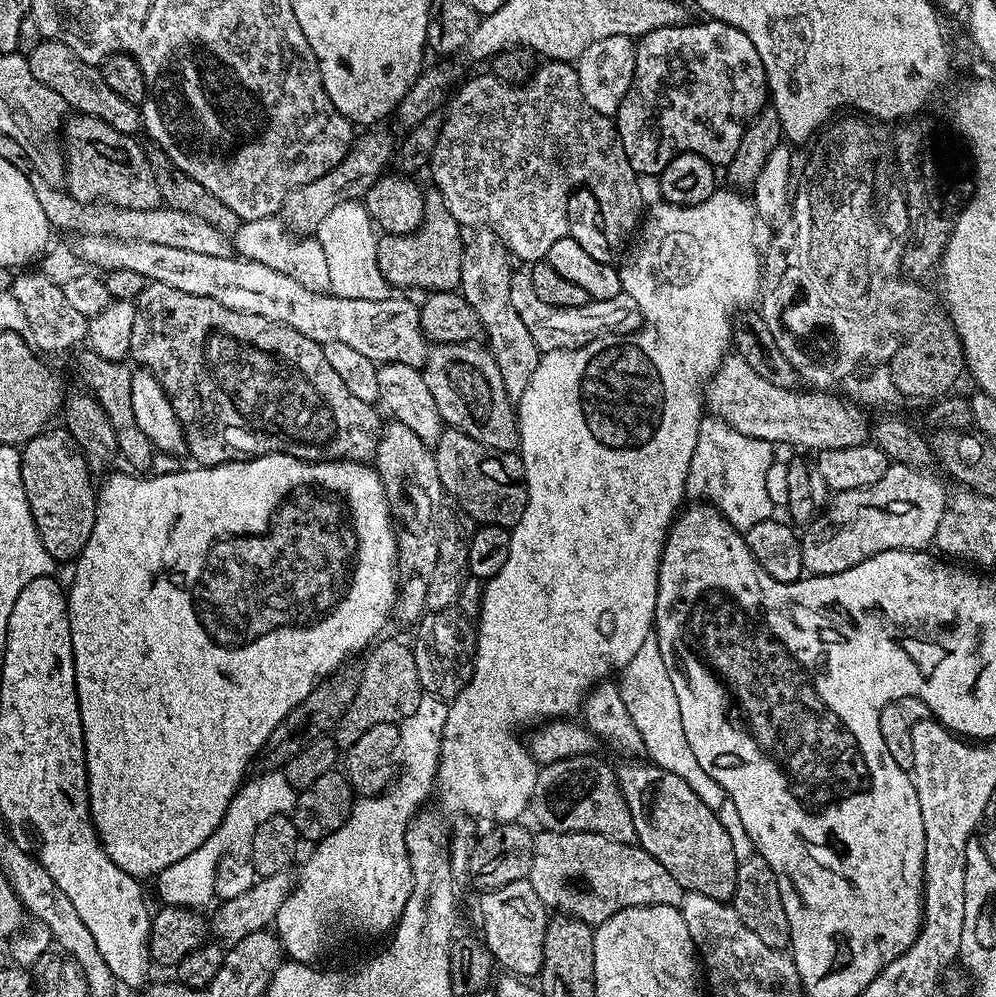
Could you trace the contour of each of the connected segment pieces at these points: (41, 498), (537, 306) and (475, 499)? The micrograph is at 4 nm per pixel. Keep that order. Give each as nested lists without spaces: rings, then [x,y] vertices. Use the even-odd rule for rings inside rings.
[[[51,428],[39,432],[23,445],[20,453],[22,486],[42,546],[56,562],[72,562],[82,554],[90,530],[94,530],[97,489],[94,484],[92,488],[94,476],[88,470],[84,451],[76,445],[67,428]]]
[[[513,271],[510,278],[510,302],[518,313],[518,318],[522,318],[526,330],[530,330],[530,338],[534,338],[541,353],[563,348],[580,348],[601,334],[635,334],[644,323],[644,315],[640,313],[638,302],[624,291],[620,291],[614,298],[589,300],[586,306],[550,306],[532,292],[532,277],[527,271]]]
[[[445,427],[434,445],[434,453],[441,489],[456,500],[477,525],[493,524],[510,530],[522,518],[528,487],[524,463],[516,452],[482,446],[482,442],[459,432],[457,428]]]

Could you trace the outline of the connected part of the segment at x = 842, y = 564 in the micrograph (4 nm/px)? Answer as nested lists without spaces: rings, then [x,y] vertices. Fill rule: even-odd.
[[[889,463],[886,474],[882,474],[874,486],[835,493],[823,511],[807,525],[808,533],[803,533],[800,541],[805,573],[829,576],[850,570],[850,566],[858,566],[858,562],[866,562],[866,558],[874,558],[874,554],[882,554],[886,550],[914,552],[927,549],[935,541],[938,522],[942,522],[942,514],[948,509],[950,499],[949,493],[944,493],[943,482],[930,473],[908,464]]]

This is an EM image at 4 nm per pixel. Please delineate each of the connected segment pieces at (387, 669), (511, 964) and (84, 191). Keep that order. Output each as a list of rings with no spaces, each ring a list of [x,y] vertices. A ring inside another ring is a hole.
[[[383,640],[371,645],[367,653],[368,661],[360,672],[358,694],[354,694],[354,702],[350,702],[346,714],[342,714],[342,718],[336,724],[334,739],[337,749],[347,750],[354,746],[354,742],[358,742],[358,738],[362,738],[362,734],[366,734],[370,726],[399,725],[401,720],[410,718],[410,714],[414,714],[418,706],[422,689],[411,647],[400,640]]]
[[[527,878],[518,882],[510,882],[501,888],[485,891],[480,900],[480,924],[484,927],[482,939],[490,950],[493,961],[504,967],[505,973],[517,978],[536,978],[540,975],[540,968],[544,965],[544,935],[550,919],[549,909],[544,907],[542,898],[534,892],[534,886]]]
[[[75,113],[71,116],[64,126],[64,135],[67,136],[64,141],[66,191],[87,204],[100,201],[130,210],[161,207],[158,182],[147,151],[143,147],[140,149],[139,139],[122,134],[92,115]]]

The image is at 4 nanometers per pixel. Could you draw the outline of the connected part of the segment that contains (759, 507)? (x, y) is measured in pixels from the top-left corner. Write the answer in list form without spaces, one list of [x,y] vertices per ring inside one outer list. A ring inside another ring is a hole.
[[[705,415],[698,426],[698,446],[690,462],[686,492],[716,508],[740,533],[763,520],[771,520],[774,507],[766,490],[766,474],[774,461],[773,445],[734,430],[725,420]]]

